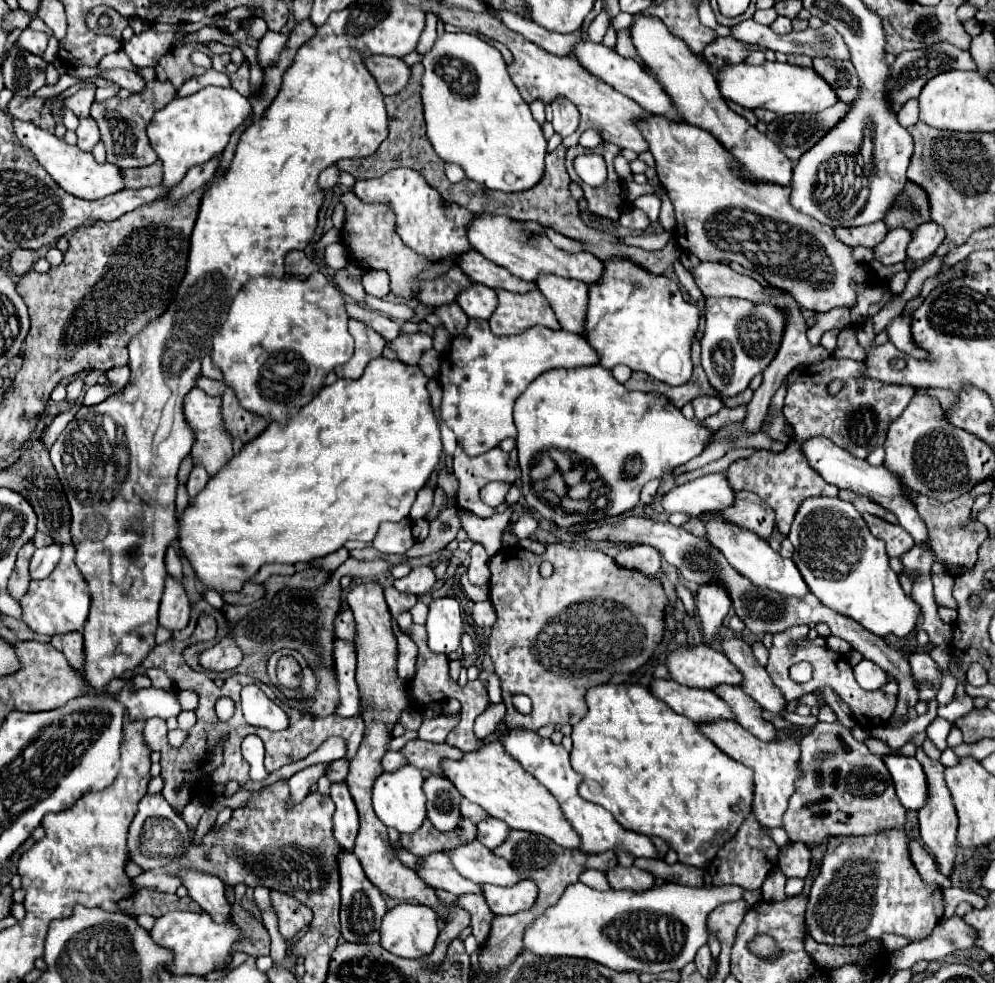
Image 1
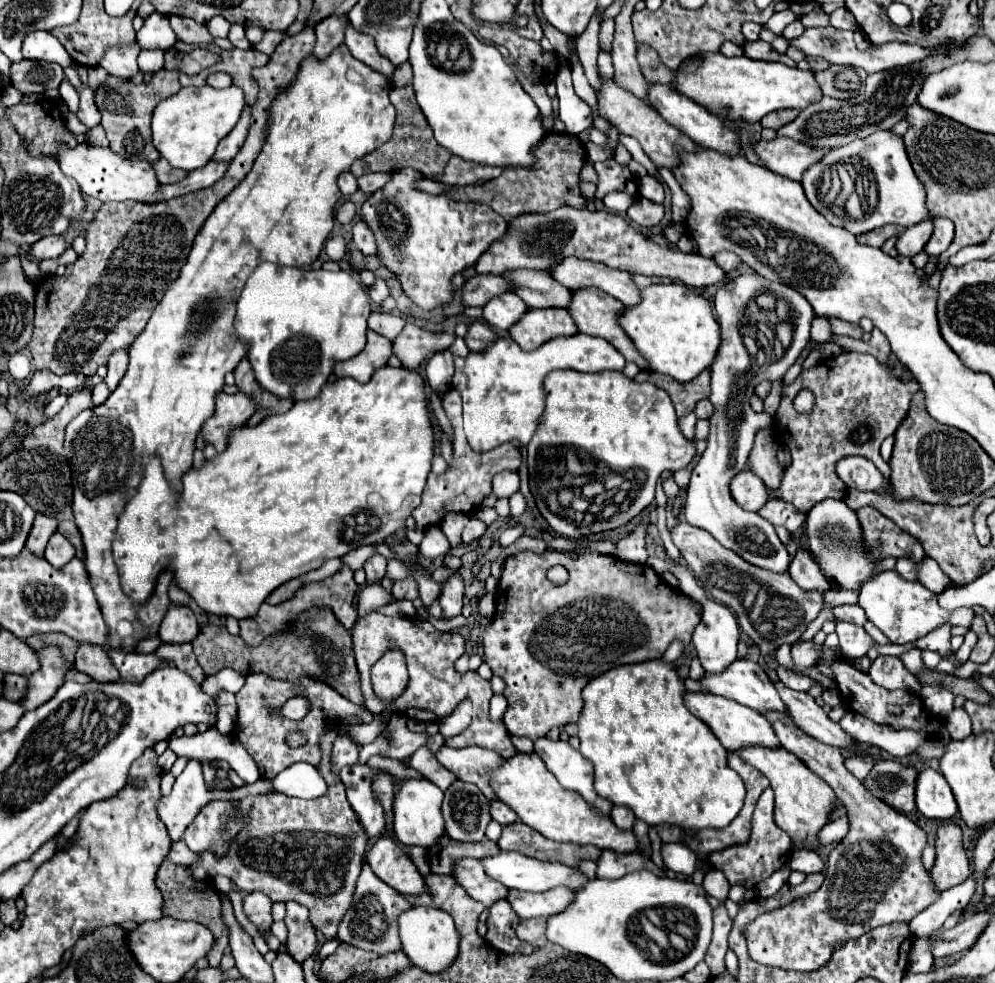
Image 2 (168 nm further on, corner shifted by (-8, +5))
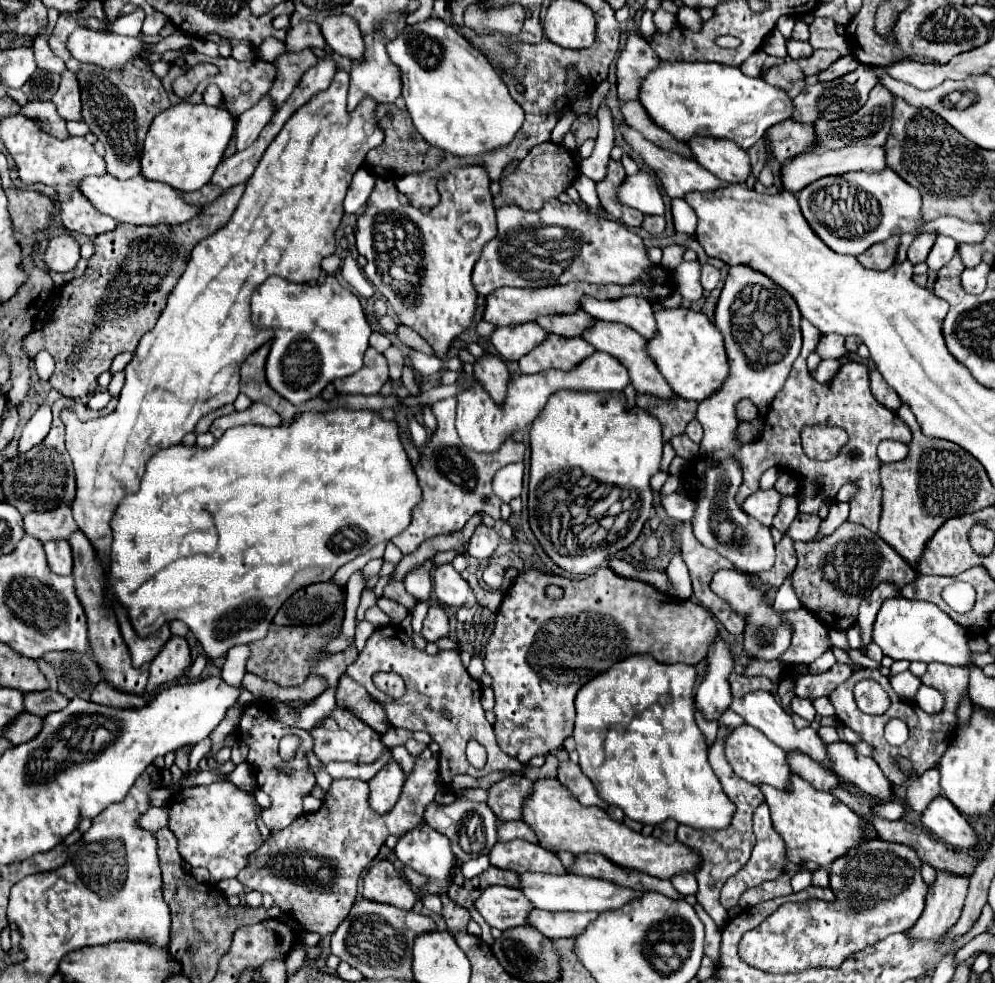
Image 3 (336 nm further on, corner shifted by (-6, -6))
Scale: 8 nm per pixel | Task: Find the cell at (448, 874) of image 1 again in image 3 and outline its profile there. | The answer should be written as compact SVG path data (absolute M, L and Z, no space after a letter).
M489 886L475 902L475 908L481 912L489 926L503 932L509 928L527 926L527 916L535 906L519 890Z

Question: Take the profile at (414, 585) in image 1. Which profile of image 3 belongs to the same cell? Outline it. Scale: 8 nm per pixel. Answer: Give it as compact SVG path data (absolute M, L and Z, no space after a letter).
M439 606L429 608L427 618L423 622L421 636L425 638L425 642L437 642L437 640L449 636L449 620L447 620L447 614L443 608L439 608Z

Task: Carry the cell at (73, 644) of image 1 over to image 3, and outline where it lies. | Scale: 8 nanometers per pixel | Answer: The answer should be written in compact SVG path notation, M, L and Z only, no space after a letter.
M101 680L99 686L95 688L95 692L91 694L91 702L111 706L111 708L141 708L143 704L147 704L147 700L143 696L129 696L125 692L119 692L119 690L111 688L105 680Z

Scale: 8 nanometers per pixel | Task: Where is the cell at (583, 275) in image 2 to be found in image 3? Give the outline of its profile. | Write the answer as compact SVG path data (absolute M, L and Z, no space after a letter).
M625 296L625 298L613 300L613 302L601 302L601 300L587 298L587 300L583 300L581 308L597 320L625 324L625 326L633 328L635 332L639 332L641 336L645 336L647 340L651 340L651 336L655 336L653 306L645 298Z

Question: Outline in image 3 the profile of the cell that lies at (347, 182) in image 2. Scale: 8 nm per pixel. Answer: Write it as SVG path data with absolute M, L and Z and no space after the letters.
M359 168L355 172L351 188L349 188L349 192L345 196L345 202L343 202L347 214L355 214L355 212L359 212L365 206L371 190L375 186L375 180L377 178L375 178L375 174L369 168Z

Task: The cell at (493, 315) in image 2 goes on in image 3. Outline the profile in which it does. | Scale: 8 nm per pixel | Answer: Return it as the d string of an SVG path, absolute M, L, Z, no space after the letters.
M529 322L521 326L499 326L491 342L505 360L521 360L527 352L537 348L549 334L539 324Z

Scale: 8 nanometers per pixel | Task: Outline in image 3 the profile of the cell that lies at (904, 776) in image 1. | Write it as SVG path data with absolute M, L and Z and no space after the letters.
M935 798L923 812L923 826L939 840L957 848L975 848L979 836L967 818L947 800Z

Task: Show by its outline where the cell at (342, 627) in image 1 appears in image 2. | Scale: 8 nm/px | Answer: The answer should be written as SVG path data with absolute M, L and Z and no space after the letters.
M379 583L373 585L363 585L357 601L357 617L363 617L371 611L377 611L381 605L387 605L393 601L393 595L385 593Z

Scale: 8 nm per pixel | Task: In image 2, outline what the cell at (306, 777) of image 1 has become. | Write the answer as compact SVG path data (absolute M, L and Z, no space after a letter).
M337 737L331 751L331 771L337 775L345 765L353 765L359 759L359 747L347 737Z

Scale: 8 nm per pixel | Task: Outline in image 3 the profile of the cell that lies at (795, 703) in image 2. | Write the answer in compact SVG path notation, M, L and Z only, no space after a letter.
M847 742L829 744L827 752L841 778L853 782L861 792L877 798L881 804L891 800L893 784L885 778L873 758L857 756Z

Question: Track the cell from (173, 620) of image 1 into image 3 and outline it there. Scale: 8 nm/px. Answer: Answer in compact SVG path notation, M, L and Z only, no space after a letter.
M171 636L171 640L163 646L159 656L151 662L151 672L145 692L153 694L159 686L179 680L189 666L191 666L191 654L187 640Z

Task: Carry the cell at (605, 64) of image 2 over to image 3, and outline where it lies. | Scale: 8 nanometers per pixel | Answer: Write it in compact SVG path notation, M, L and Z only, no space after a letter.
M605 104L599 106L597 120L599 120L599 132L594 150L591 156L582 159L579 165L579 170L595 182L605 178L607 162L609 162L611 148L613 148L613 120L611 120L611 112Z

